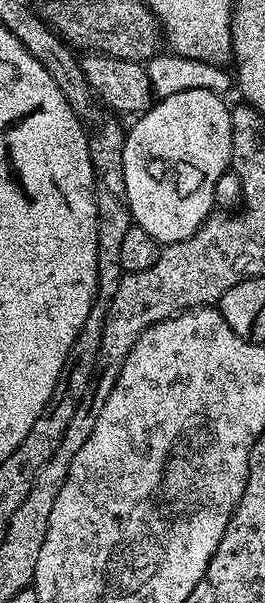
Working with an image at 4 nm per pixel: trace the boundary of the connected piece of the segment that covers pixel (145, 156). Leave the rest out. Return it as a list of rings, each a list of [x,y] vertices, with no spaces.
[[[208,89],[164,95],[126,131],[122,156],[130,218],[160,245],[192,237],[215,210],[214,190],[231,166],[232,121],[226,101]]]

